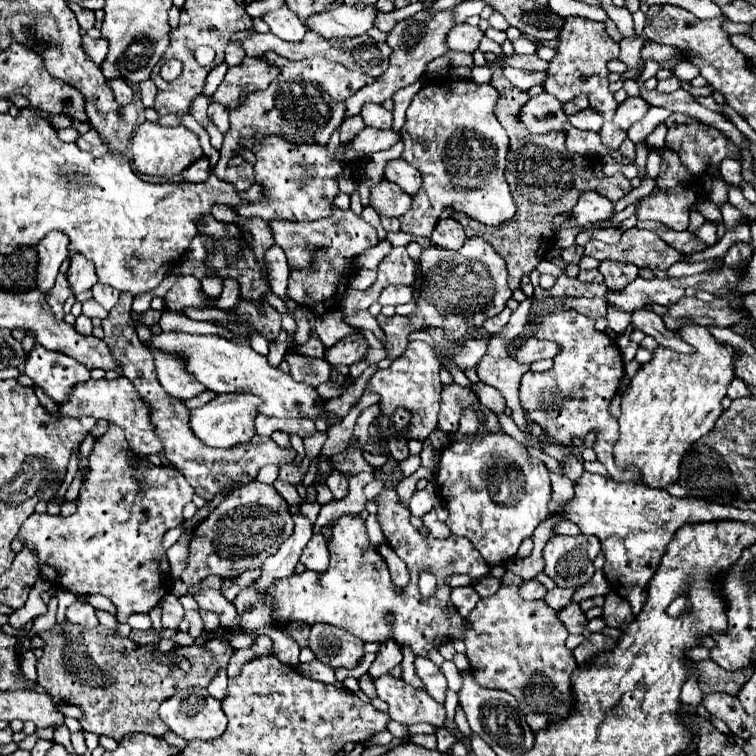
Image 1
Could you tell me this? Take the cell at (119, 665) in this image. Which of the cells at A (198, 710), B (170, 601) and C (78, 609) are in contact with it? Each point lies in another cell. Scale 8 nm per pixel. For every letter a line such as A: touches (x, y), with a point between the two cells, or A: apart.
A: touches (171, 696)
B: apart
C: touches (82, 625)

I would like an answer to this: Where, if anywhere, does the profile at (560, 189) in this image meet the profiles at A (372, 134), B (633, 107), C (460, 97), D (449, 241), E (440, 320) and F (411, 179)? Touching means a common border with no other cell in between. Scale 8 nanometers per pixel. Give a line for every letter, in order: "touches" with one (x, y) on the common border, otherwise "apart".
A: apart
B: apart
C: touches (504, 169)
D: touches (461, 225)
E: touches (498, 254)
F: apart

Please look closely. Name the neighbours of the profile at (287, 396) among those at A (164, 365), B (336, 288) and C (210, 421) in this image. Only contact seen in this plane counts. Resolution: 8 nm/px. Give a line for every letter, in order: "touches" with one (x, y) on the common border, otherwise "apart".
A: touches (183, 365)
B: apart
C: touches (245, 393)

